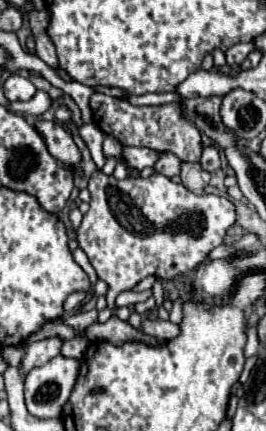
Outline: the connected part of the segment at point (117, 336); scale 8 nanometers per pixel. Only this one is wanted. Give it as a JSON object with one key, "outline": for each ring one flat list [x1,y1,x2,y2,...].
{"outline":[[112,316,108,322,100,324,92,324,88,330,86,330,86,336,94,342,94,340,108,340,108,342,114,342,114,344,124,344,124,342,132,342,132,340,138,340,138,342,146,342,146,344,152,344,152,346,158,346,162,344,160,340,156,338,150,338,146,334,140,334,136,328,132,328,128,322,120,320,118,316]]}

